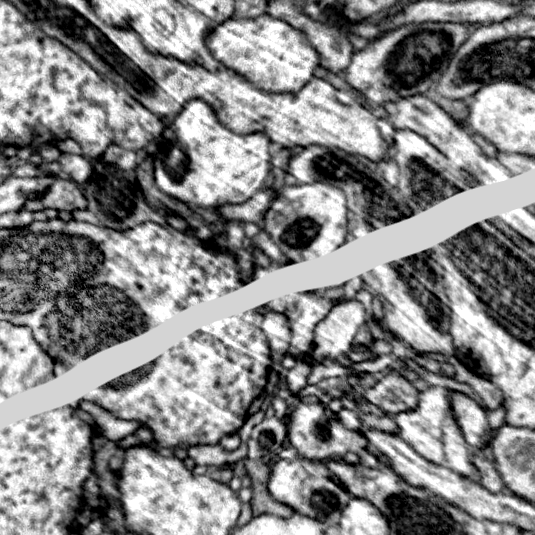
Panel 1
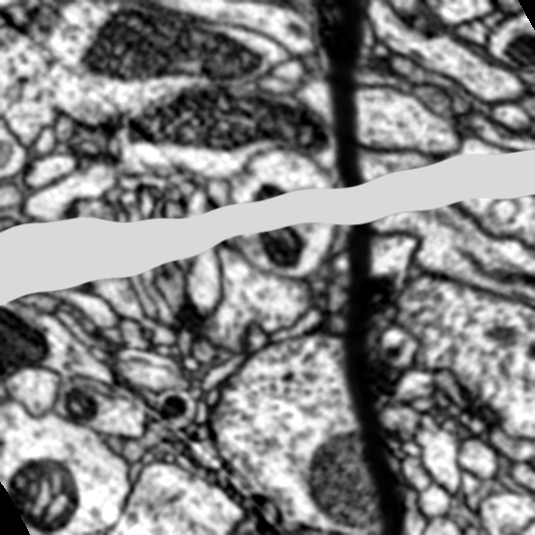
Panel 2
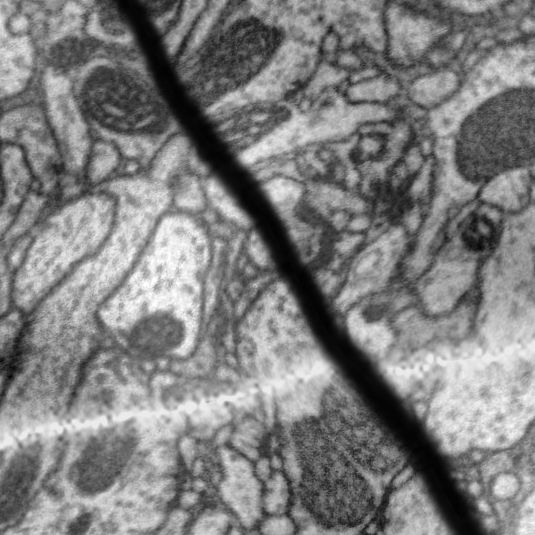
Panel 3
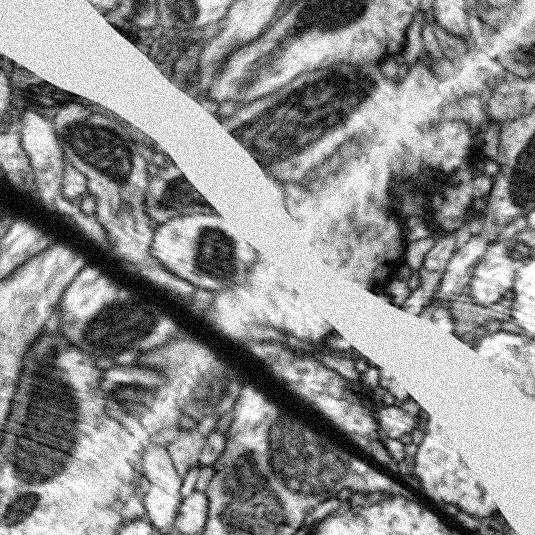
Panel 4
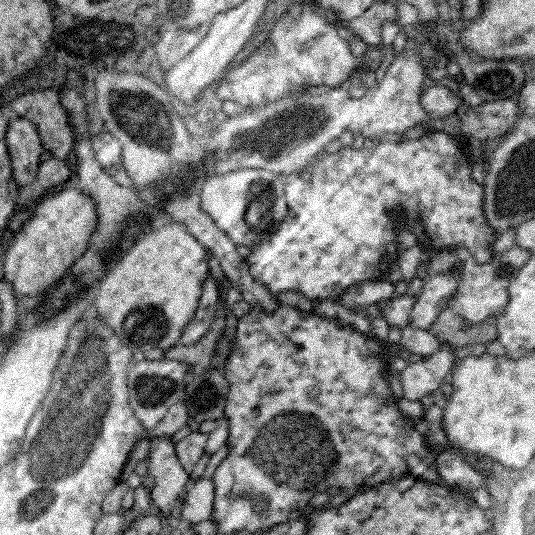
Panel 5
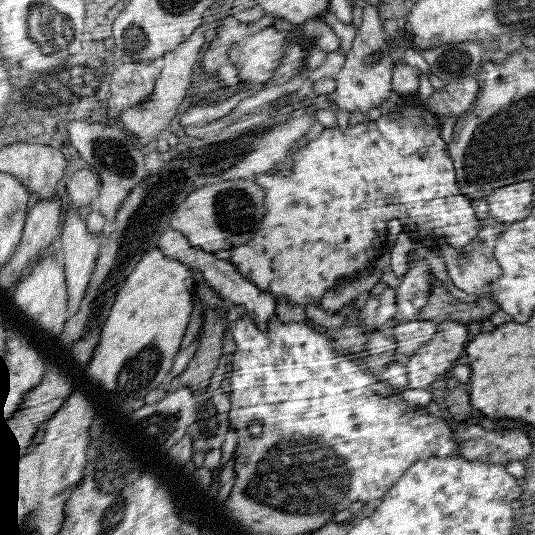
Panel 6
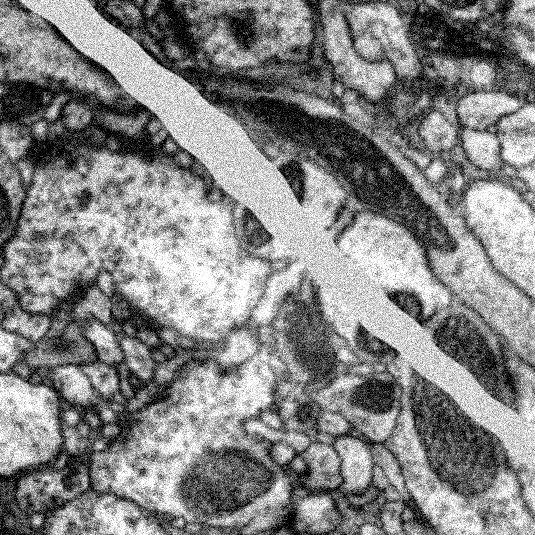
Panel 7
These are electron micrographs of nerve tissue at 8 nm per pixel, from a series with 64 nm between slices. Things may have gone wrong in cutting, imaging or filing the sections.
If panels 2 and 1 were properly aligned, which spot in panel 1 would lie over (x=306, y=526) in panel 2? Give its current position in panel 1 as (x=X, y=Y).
(x=98, y=408)

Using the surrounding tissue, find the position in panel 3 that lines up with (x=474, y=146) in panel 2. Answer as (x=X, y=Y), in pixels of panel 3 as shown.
(x=9, y=316)

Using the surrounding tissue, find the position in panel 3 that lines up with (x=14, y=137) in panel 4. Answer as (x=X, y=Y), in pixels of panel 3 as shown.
(x=39, y=116)

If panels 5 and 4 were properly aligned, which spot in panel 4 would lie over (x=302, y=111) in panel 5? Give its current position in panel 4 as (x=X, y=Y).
(x=327, y=92)

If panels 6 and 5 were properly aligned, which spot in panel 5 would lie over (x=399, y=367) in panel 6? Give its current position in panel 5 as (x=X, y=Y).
(x=398, y=376)

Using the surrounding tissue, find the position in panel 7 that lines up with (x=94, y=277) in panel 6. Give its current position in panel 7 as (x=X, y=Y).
(x=435, y=203)

